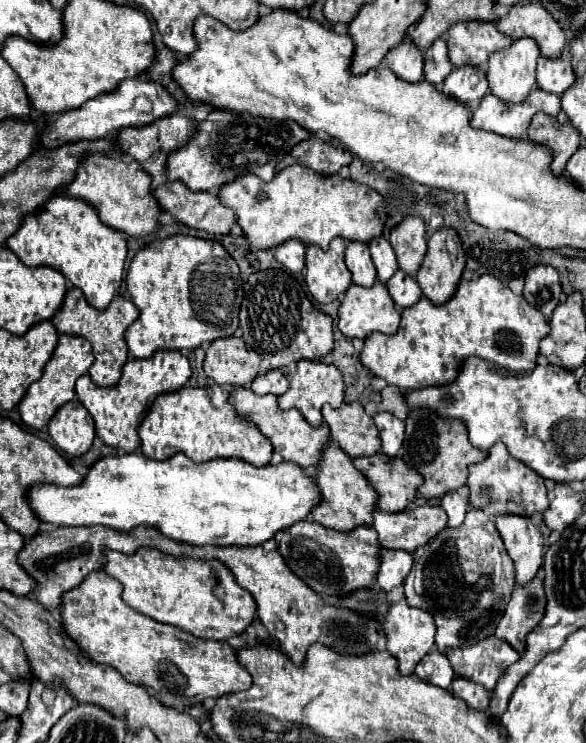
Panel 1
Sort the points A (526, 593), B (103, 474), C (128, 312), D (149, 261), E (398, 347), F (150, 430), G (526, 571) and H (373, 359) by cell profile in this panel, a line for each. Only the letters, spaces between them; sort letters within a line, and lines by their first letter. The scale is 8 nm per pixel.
A
B
C
D
E H
F
G

